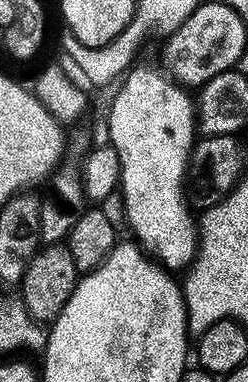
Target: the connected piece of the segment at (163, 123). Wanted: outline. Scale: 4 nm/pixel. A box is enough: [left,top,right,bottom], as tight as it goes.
[108,67,198,270]

